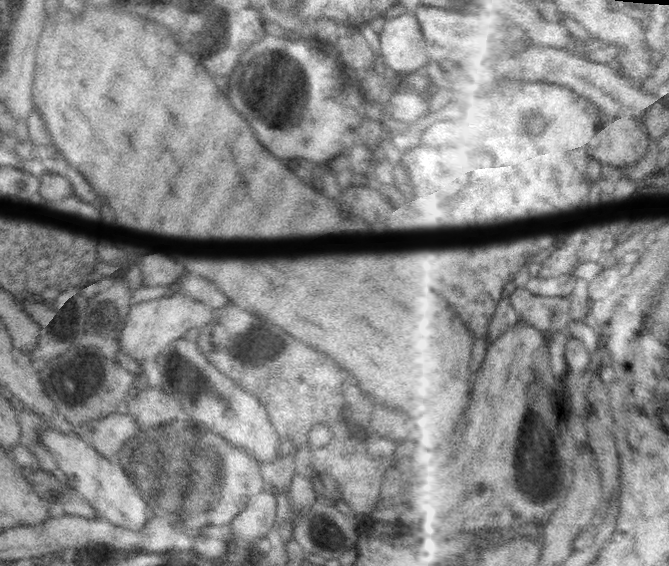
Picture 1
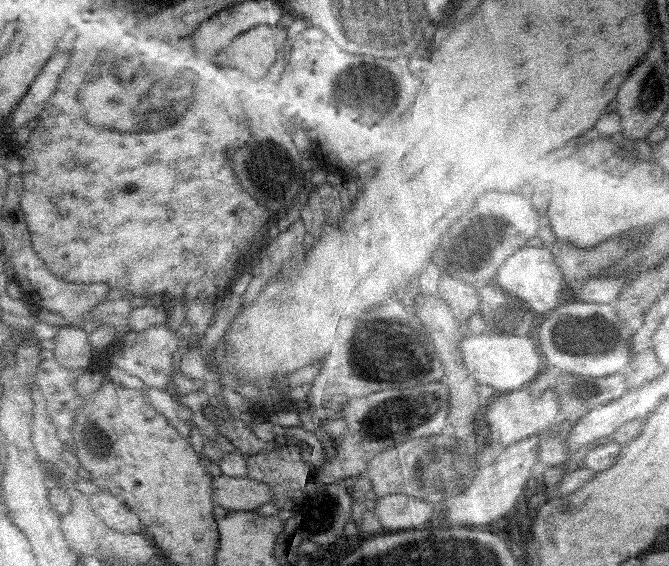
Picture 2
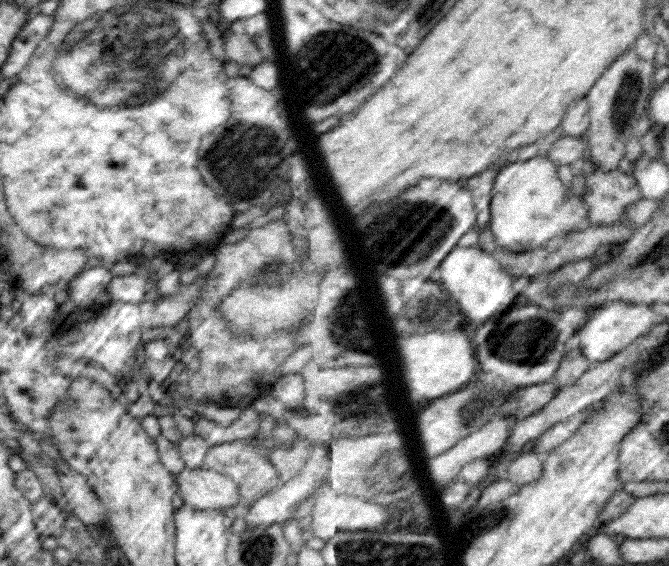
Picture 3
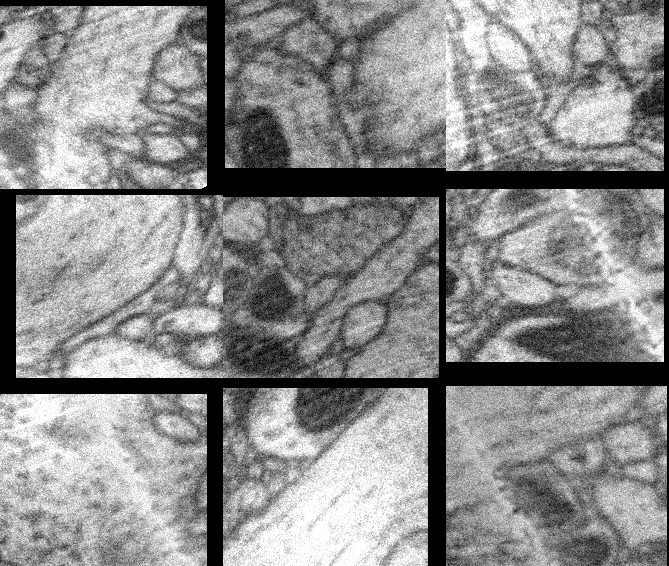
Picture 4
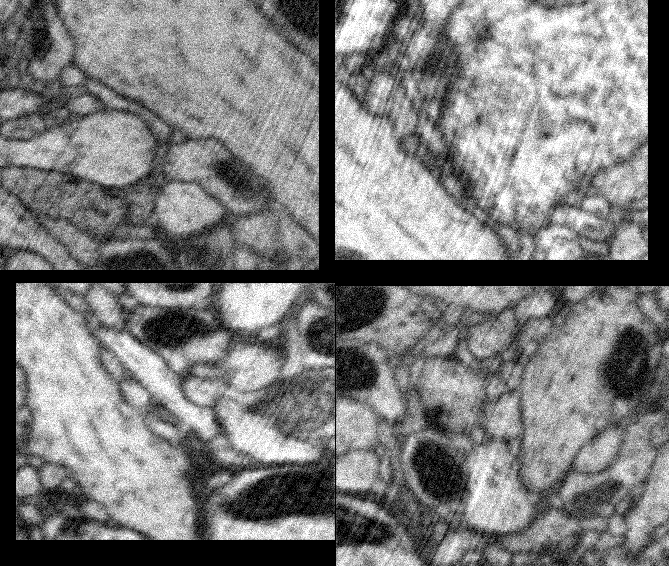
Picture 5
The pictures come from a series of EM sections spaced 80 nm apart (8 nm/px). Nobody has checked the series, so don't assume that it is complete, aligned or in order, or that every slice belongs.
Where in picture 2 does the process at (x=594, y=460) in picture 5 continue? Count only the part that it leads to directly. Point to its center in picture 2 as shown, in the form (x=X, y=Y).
(x=116, y=514)

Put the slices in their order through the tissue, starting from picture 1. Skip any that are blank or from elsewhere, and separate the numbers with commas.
1, 4, 5, 2, 3

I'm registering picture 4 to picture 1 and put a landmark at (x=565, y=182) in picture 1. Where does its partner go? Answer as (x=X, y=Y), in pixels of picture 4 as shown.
(x=13, y=435)

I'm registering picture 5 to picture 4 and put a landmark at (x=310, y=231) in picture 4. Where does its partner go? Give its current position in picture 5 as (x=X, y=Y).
(x=104, y=200)

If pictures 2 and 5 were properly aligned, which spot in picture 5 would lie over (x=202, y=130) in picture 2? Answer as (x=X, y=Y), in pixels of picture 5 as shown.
(x=501, y=15)

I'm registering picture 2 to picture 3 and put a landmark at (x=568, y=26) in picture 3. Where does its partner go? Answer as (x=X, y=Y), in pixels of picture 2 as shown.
(x=591, y=40)

